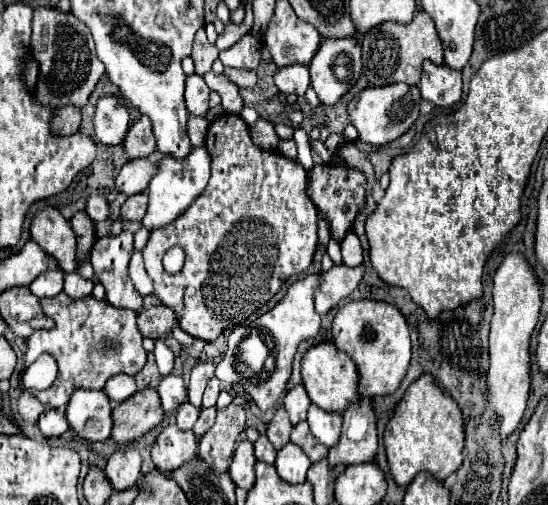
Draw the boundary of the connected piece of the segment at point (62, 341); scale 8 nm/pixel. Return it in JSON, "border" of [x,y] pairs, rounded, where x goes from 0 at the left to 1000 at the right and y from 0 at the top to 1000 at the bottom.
{"border":[[[117,576],[102,588],[73,592],[73,604],[102,644],[91,655],[66,655],[51,667],[47,723],[77,699],[95,699],[106,719],[106,750],[99,762],[84,774],[62,774],[84,806],[117,810],[128,778],[139,770],[190,770],[201,747],[215,739],[248,743],[266,723],[270,699],[259,687],[259,663],[248,648],[248,616],[204,608],[197,596],[179,596],[168,584],[157,592],[128,592]]]}

